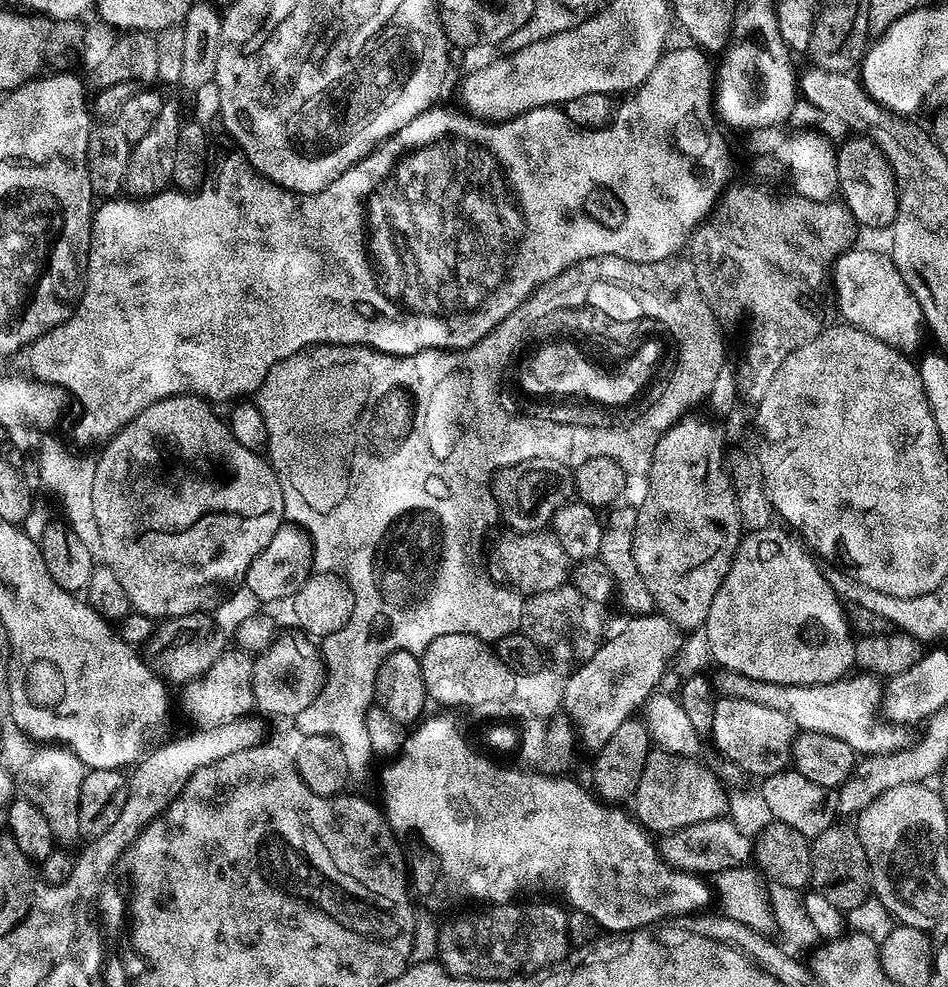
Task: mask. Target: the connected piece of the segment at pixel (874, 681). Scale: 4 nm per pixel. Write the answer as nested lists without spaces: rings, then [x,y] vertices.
[[[720,668],[717,671],[717,676],[715,680],[714,676],[714,688],[720,696],[729,696],[730,698],[746,698],[748,702],[758,702],[758,706],[766,706],[769,710],[778,710],[782,714],[786,714],[786,718],[790,718],[790,722],[797,729],[804,732],[818,732],[820,734],[830,734],[830,738],[838,738],[842,742],[846,742],[851,746],[852,751],[857,754],[871,754],[877,751],[878,746],[876,746],[876,716],[878,720],[878,709],[882,704],[882,684],[877,677],[870,676],[867,674],[852,674],[847,678],[842,680],[835,680],[829,684],[779,684],[778,682],[764,682],[759,678],[748,678],[746,674],[740,674],[729,668]]]

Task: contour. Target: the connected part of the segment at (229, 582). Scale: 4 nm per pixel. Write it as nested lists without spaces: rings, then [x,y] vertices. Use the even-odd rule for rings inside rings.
[[[171,396],[165,400],[156,400],[150,406],[146,406],[142,414],[138,414],[129,424],[125,424],[113,435],[107,441],[109,444],[96,456],[92,497],[94,498],[94,522],[98,522],[99,559],[107,568],[114,570],[118,583],[126,589],[126,598],[130,598],[133,609],[153,618],[185,616],[199,612],[203,608],[214,607],[216,599],[223,592],[230,591],[235,584],[239,585],[243,581],[246,570],[250,570],[250,562],[254,562],[254,558],[258,558],[258,554],[266,550],[270,538],[274,538],[274,534],[286,520],[282,502],[282,486],[278,482],[276,471],[272,469],[271,463],[261,453],[246,450],[246,446],[242,446],[242,442],[234,438],[234,434],[229,430],[222,416],[219,416],[211,407],[215,408],[207,399],[199,396]]]

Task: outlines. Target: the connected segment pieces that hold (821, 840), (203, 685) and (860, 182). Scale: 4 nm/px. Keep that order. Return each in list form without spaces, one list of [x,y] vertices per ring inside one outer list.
[[[837,822],[822,834],[811,837],[812,845],[812,878],[811,891],[822,894],[822,898],[834,902],[848,914],[852,908],[863,904],[870,896],[870,877],[868,875],[868,859],[866,850],[862,850],[862,842],[858,838],[855,827],[843,828]]]
[[[225,650],[198,678],[189,680],[179,689],[180,708],[193,720],[196,726],[222,724],[225,720],[236,720],[239,716],[249,715],[256,708],[254,682],[252,681],[253,657],[239,650]]]
[[[867,138],[859,139],[848,140],[836,148],[836,169],[840,183],[838,192],[857,225],[887,229],[898,214],[896,179],[880,149]]]

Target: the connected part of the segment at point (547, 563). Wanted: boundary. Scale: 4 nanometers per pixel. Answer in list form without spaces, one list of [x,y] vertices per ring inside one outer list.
[[[541,530],[539,532],[514,532],[505,531],[505,536],[496,540],[492,553],[487,553],[486,567],[488,575],[501,586],[507,586],[521,594],[531,594],[542,590],[552,590],[566,583],[570,576],[570,561],[566,550],[562,550],[562,542],[552,535],[551,531]]]

